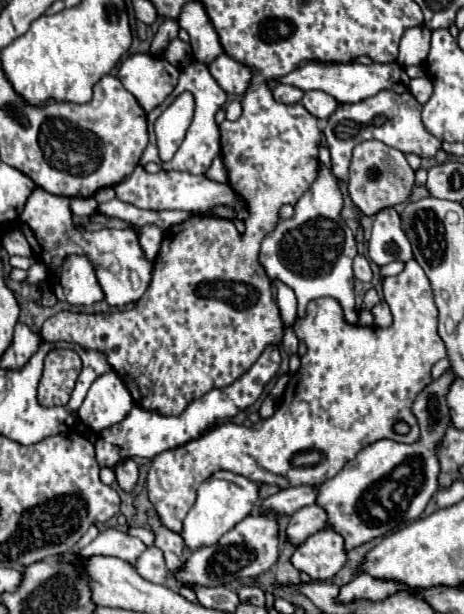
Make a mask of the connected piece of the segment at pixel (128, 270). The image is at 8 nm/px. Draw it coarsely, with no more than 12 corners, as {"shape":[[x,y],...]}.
{"shape":[[36,188],[20,230],[52,270],[66,254],[96,266],[121,309],[150,284],[132,228],[76,228],[68,198]]}

